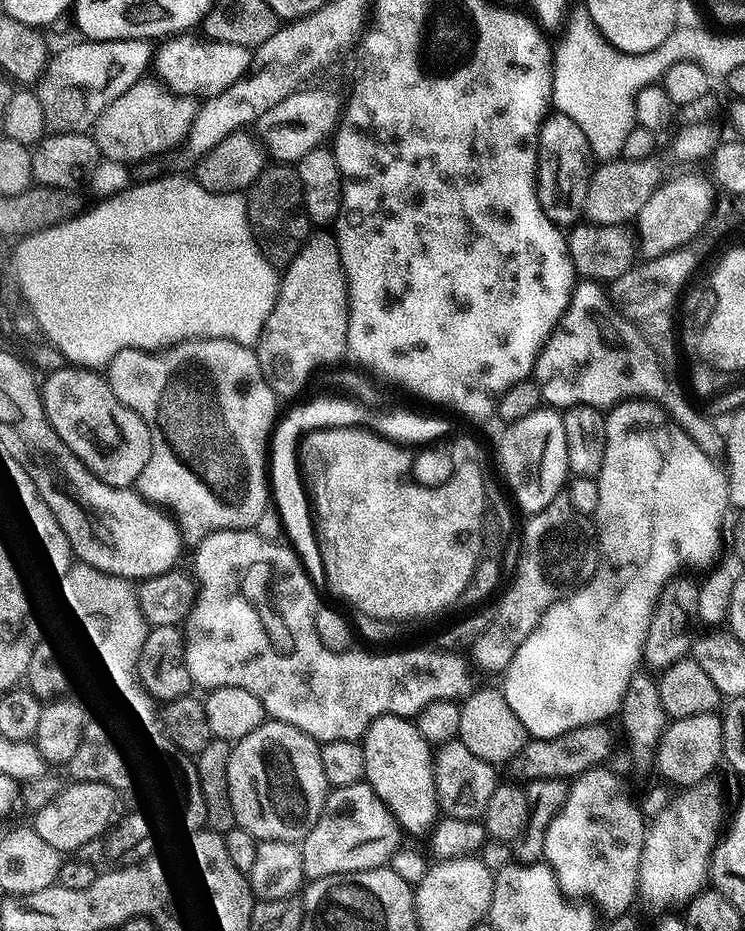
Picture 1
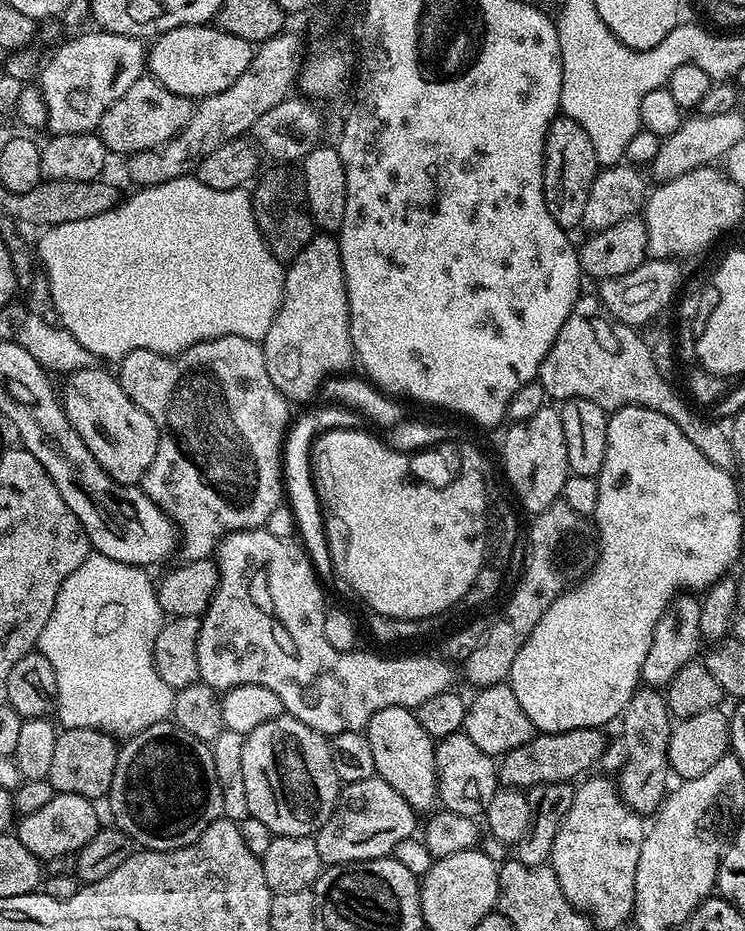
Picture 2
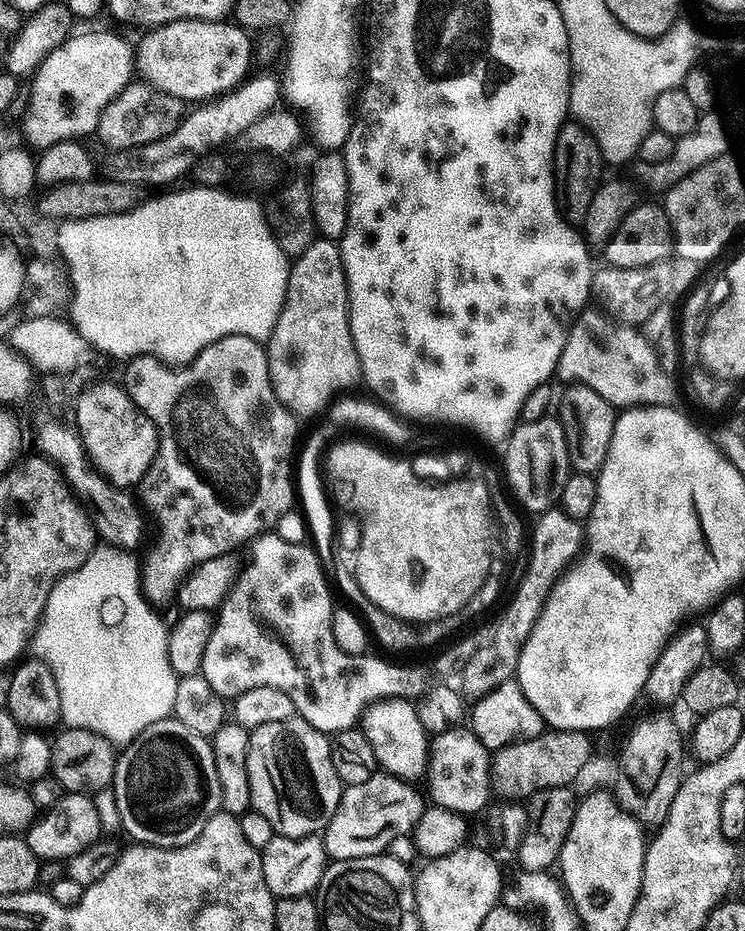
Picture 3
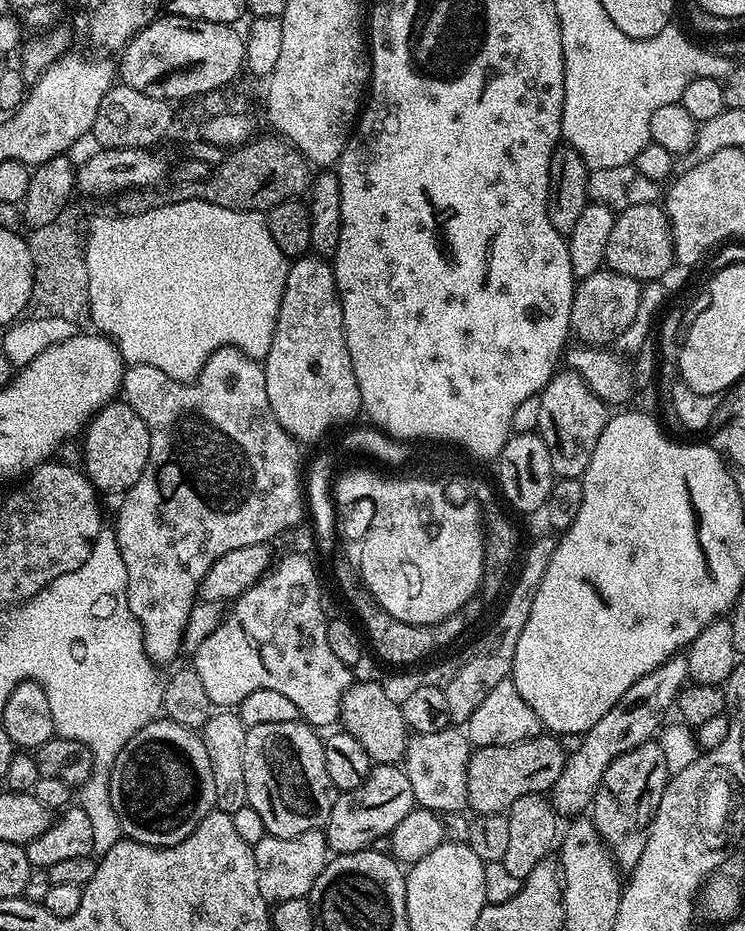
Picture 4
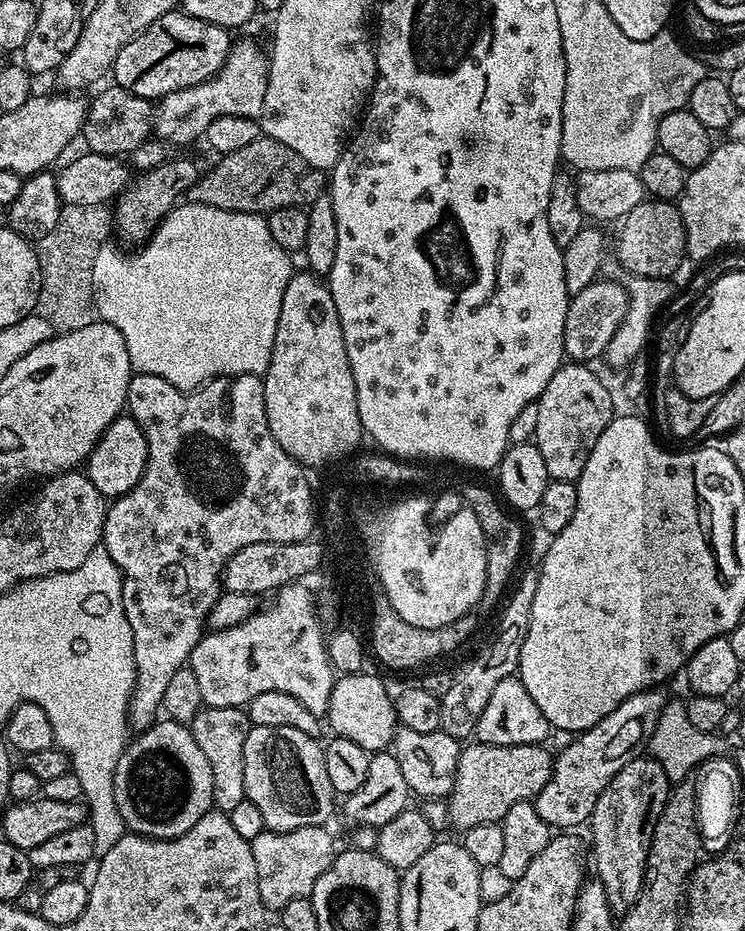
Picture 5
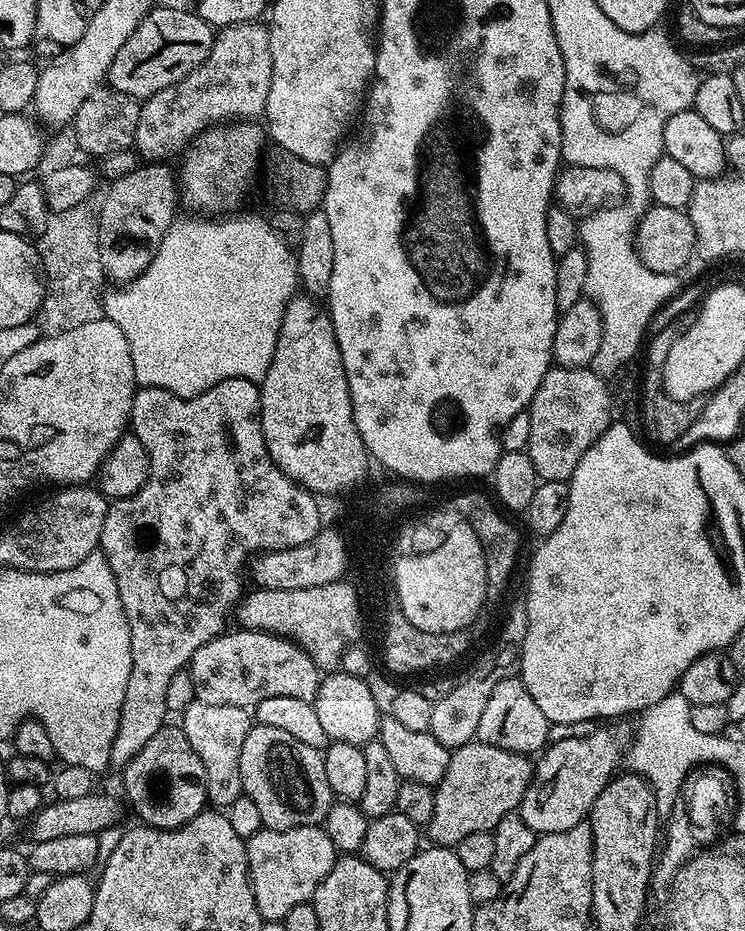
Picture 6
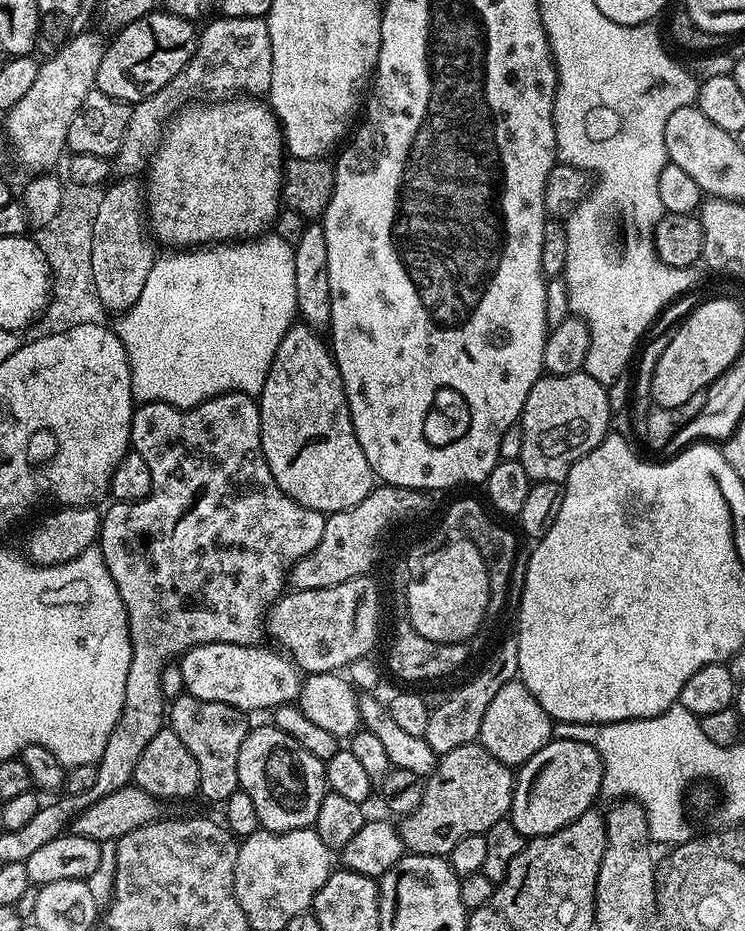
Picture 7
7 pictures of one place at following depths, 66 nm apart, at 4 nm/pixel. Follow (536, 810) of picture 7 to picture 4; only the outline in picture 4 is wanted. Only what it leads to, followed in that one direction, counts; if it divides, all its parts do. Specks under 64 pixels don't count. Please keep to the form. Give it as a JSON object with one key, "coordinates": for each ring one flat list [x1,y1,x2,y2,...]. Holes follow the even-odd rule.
{"coordinates":[[684,654,672,656,650,674,638,678,638,682,634,682,634,686,622,694,620,701,590,731,583,733,581,740,584,741,573,752,571,749,567,753,562,774,558,774,558,782,554,782,550,793,553,810,567,818,587,813,610,762,614,762,614,758,623,752,649,743,661,731,665,723,664,715,671,708,673,711,681,690,688,683,688,658]]}

